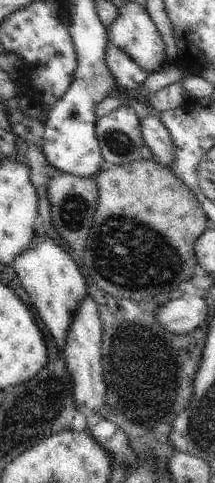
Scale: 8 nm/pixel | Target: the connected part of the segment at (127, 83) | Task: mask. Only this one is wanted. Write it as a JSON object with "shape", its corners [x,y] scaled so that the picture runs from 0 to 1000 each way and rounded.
{"shape":[[[526,91],[502,93],[493,133],[553,186],[665,182],[698,147],[656,143],[591,112]]]}

